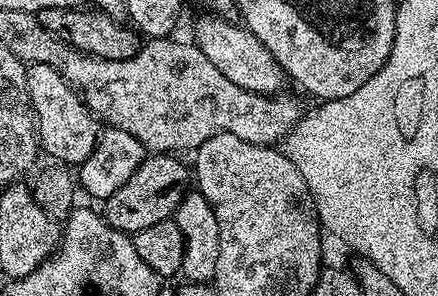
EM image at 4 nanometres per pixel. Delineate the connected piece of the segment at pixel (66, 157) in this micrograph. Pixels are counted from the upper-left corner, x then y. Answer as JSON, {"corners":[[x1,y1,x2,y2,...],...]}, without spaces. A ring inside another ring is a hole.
{"corners":[[48,63,26,65,26,82,30,107,34,111,34,123,38,134,38,143,43,154,51,153,55,162,67,167,77,167,92,155,98,142,100,122,81,97]]}

